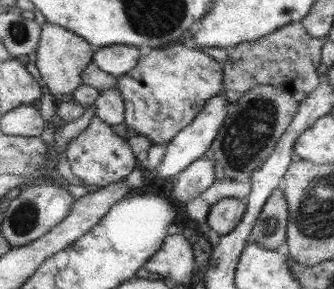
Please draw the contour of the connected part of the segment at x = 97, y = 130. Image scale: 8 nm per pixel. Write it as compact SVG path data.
M92 116L92 122L70 141L63 141L66 159L70 163L71 171L84 181L86 187L101 188L114 182L122 181L130 175L138 165L128 142L116 134L101 118Z

